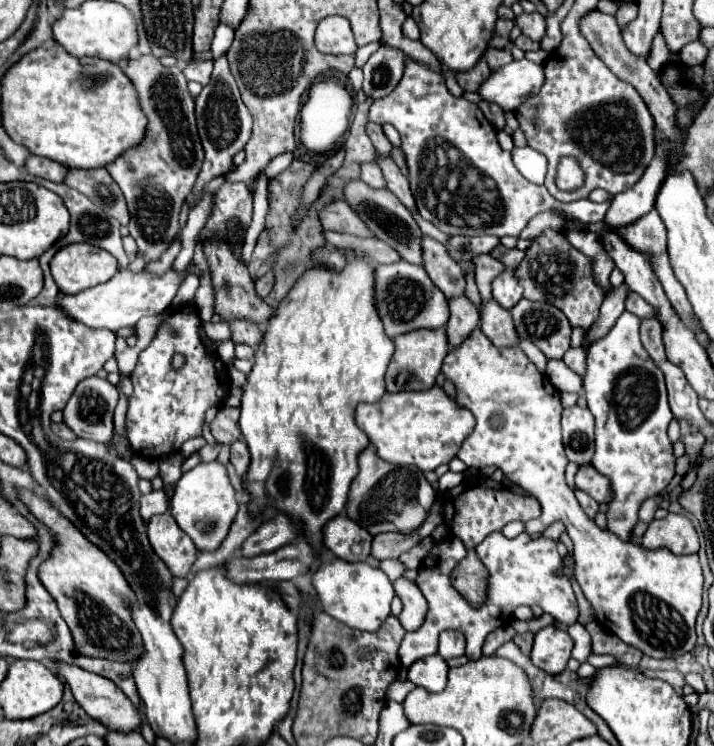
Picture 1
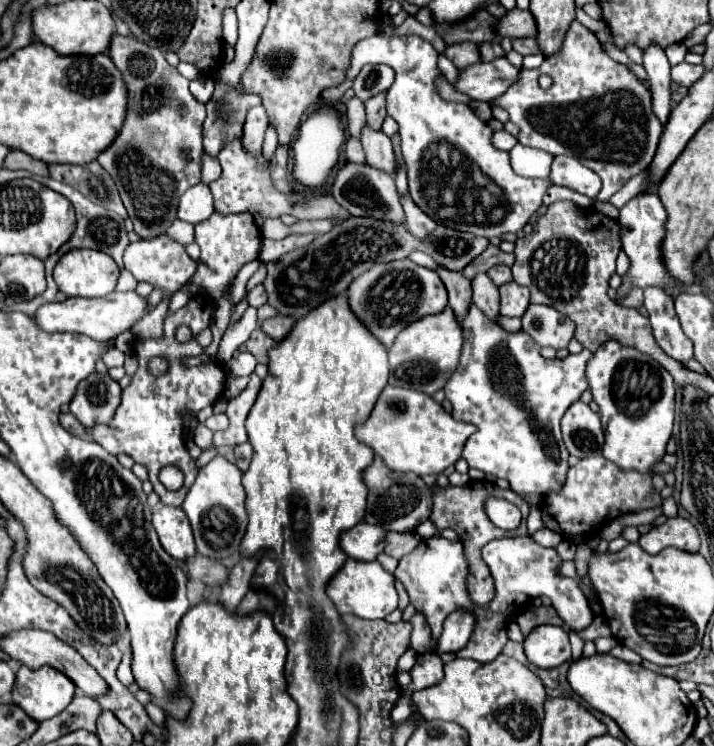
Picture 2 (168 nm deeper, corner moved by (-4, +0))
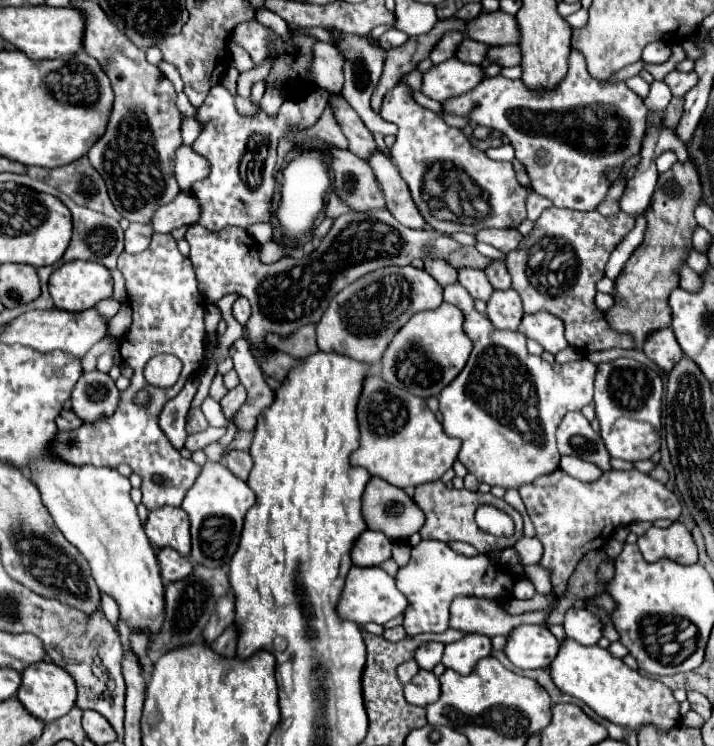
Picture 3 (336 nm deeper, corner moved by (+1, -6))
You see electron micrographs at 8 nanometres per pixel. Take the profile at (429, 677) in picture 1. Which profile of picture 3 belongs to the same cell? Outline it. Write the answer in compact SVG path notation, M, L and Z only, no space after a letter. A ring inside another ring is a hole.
M419 670L409 684L405 684L405 700L413 706L433 704L441 694L439 678L429 670Z

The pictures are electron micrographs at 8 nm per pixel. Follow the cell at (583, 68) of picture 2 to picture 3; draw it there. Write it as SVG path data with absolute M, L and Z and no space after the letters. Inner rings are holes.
M571 52L569 72L553 92L535 94L525 88L521 80L507 80L495 76L481 80L471 92L441 102L441 106L445 114L463 116L477 122L479 126L503 132L509 144L515 148L515 158L525 166L531 178L531 188L537 194L549 198L553 206L569 210L597 208L597 204L605 198L609 190L605 172L609 172L609 168L625 164L627 158L635 156L641 150L641 138L647 128L647 108L643 100L633 90L629 90L625 82L603 86L599 80L593 80L585 68L583 56L577 52Z

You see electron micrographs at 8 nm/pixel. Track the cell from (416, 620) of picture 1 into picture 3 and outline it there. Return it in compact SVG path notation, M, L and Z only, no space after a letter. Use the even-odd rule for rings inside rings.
M439 642L433 644L423 644L417 652L415 652L415 660L423 670L433 670L443 656L443 646Z

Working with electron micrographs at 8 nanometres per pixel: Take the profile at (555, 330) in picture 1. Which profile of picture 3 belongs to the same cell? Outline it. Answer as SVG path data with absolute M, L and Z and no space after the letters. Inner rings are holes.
M537 312L537 314L525 314L521 328L527 338L537 340L547 352L557 354L565 350L569 344L563 336L563 324L557 320L557 316L551 316L549 312Z

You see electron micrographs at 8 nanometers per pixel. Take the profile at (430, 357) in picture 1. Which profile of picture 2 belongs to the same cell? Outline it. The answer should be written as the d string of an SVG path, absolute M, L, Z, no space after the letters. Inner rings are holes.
M450 308L444 310L444 314L434 314L420 318L418 322L412 322L408 328L404 328L392 348L388 350L390 358L390 386L400 388L412 388L424 394L434 394L436 390L444 388L446 380L454 372L458 364L458 354L462 350L462 330L458 320L454 318L454 312Z

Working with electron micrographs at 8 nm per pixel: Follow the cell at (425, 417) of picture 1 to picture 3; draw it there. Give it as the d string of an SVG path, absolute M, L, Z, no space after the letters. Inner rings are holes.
M379 374L363 380L357 402L357 422L361 430L361 446L351 456L351 466L365 468L371 476L383 478L397 488L419 486L439 480L457 460L461 440L449 438L425 400L387 384Z

